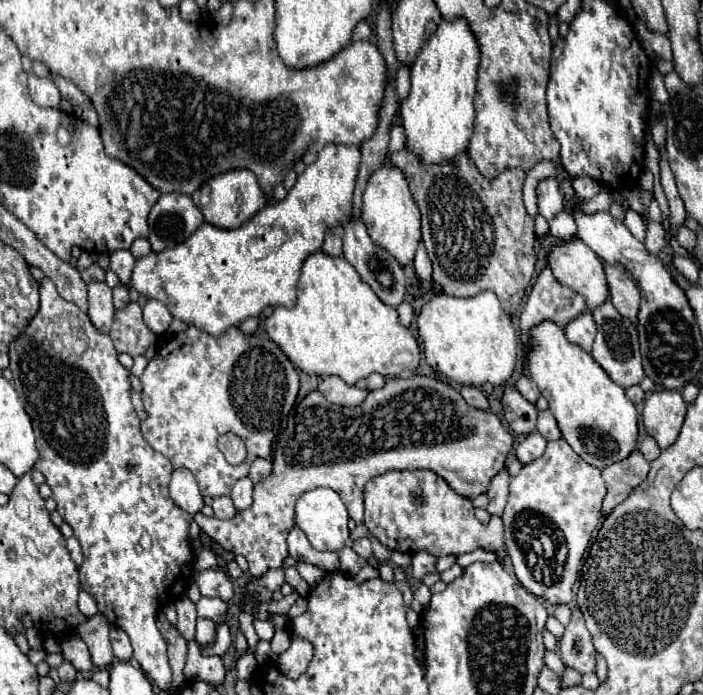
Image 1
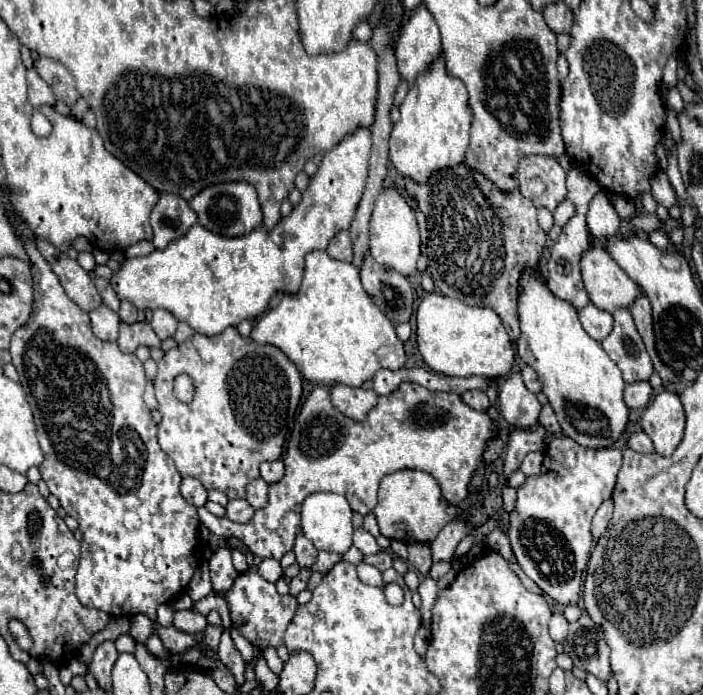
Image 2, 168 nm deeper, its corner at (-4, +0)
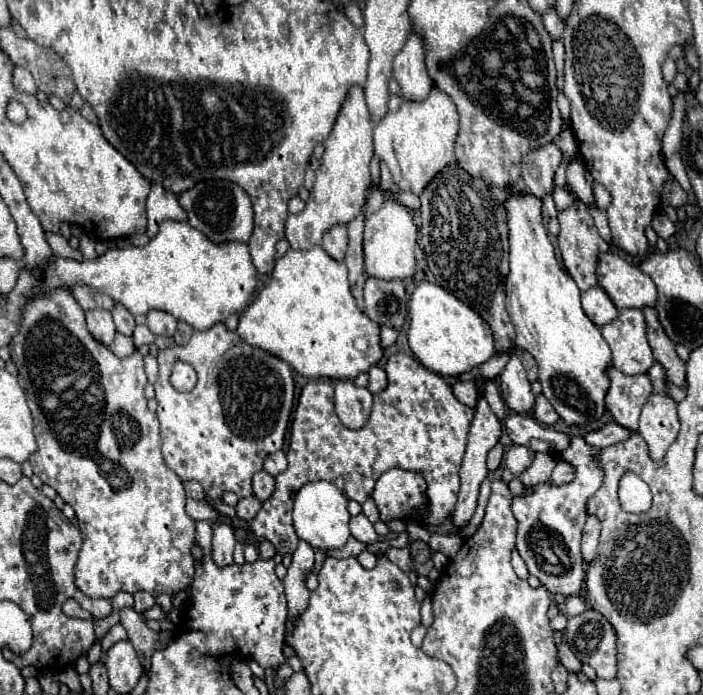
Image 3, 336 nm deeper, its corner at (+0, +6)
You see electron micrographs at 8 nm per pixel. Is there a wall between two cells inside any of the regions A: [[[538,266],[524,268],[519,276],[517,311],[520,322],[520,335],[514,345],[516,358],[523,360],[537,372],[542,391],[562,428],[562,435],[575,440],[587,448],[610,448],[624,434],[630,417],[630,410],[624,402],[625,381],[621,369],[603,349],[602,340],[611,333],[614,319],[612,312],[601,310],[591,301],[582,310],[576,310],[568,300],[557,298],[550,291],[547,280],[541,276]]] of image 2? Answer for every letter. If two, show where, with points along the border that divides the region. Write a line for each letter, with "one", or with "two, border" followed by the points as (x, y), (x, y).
A: two, border (578, 310), (578, 320), (582, 327), (594, 339), (600, 342)

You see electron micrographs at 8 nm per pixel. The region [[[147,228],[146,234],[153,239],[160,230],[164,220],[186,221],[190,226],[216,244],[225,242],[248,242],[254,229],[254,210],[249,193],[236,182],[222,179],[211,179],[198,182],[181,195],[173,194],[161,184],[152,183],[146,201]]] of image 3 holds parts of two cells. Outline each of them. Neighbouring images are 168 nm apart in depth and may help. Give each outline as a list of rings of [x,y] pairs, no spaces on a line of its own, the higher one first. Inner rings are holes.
[[[222,179],[198,182],[193,188],[178,195],[178,199],[188,214],[186,222],[196,230],[200,230],[211,242],[220,244],[250,240],[254,229],[254,210],[249,193],[236,182]]]
[[[152,183],[146,201],[146,234],[153,239],[164,220],[186,221],[188,214],[179,203],[178,195],[166,190],[161,184]]]

